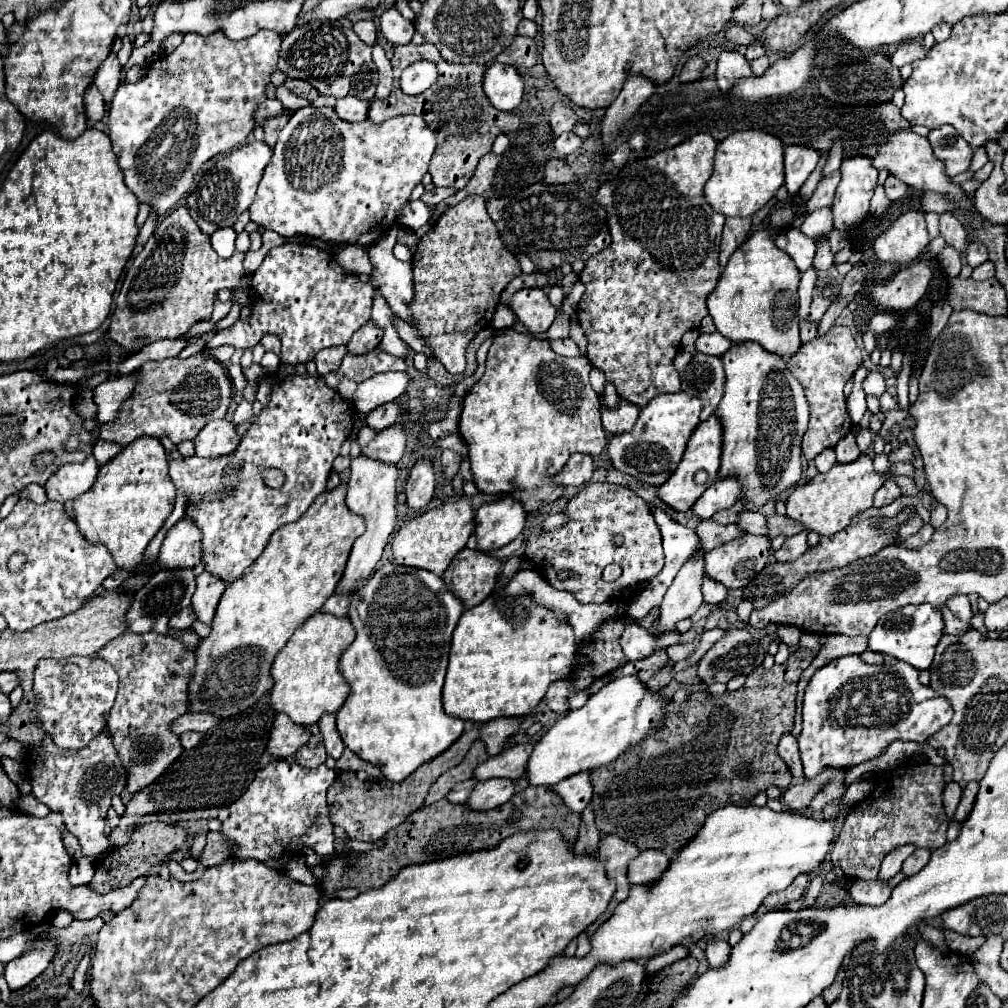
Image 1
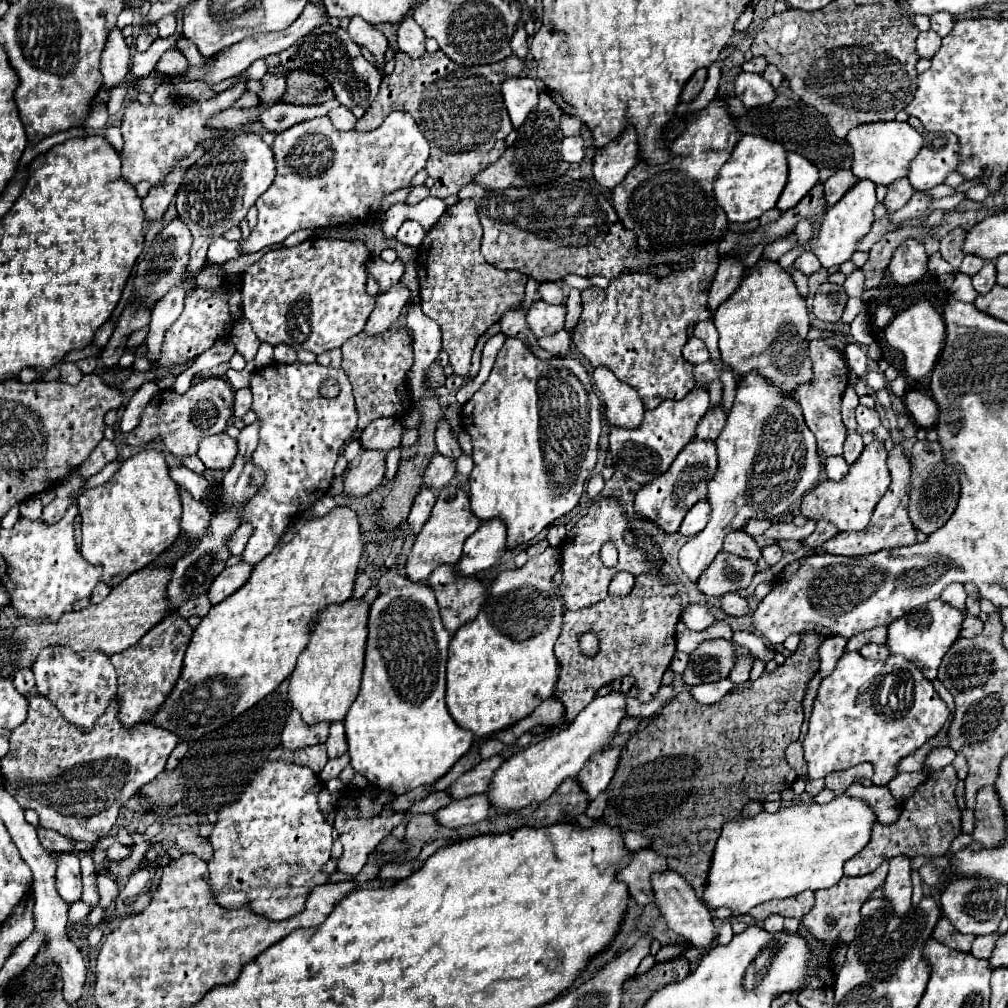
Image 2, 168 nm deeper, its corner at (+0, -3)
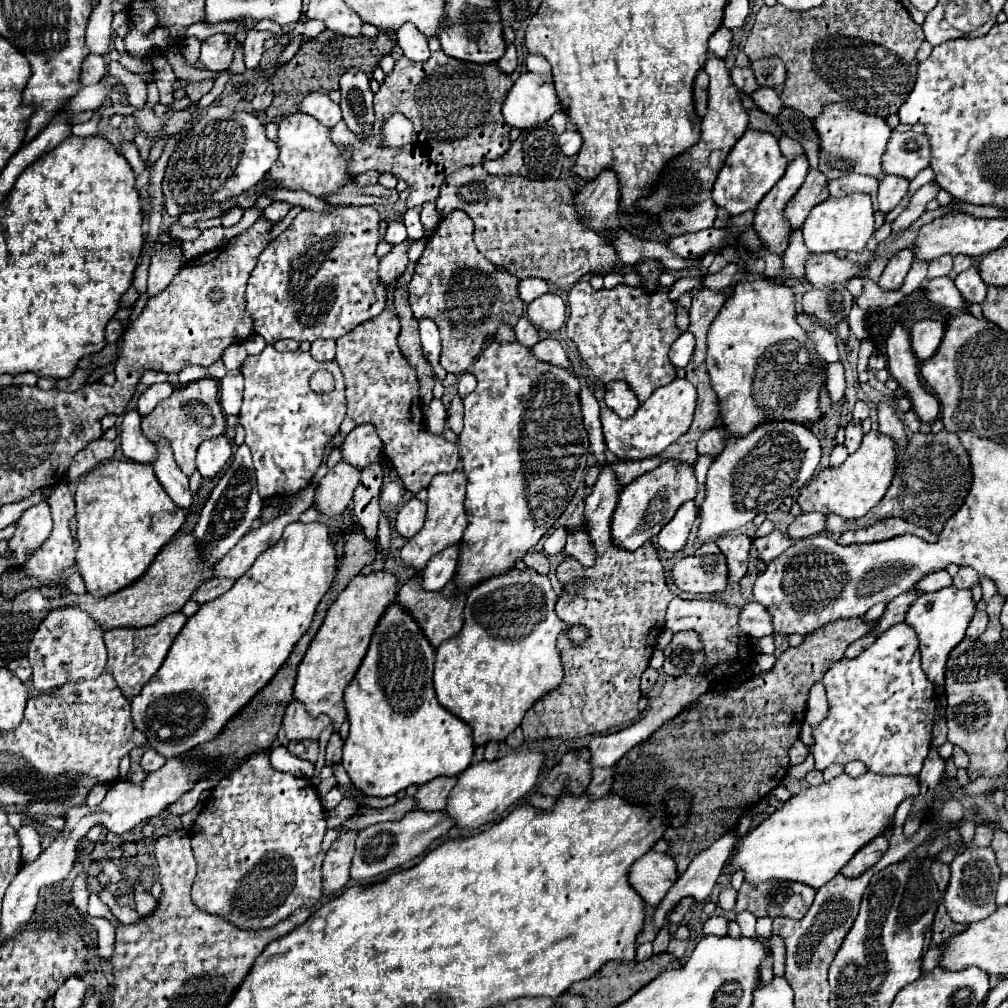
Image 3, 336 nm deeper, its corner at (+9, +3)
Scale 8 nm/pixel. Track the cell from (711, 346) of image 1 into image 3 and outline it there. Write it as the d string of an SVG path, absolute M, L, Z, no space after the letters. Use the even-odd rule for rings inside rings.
M686 331L672 343L672 349L670 349L668 357L670 357L674 367L686 367L692 353L694 353L694 335Z

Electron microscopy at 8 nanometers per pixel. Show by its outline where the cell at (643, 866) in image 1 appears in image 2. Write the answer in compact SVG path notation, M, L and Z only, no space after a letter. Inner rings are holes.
M667 869L667 871L657 871L655 875L651 875L651 891L653 891L653 903L657 905L661 917L665 919L671 931L675 931L681 939L685 939L693 947L709 949L715 943L713 917L709 909L697 899L693 887L687 885L677 871Z

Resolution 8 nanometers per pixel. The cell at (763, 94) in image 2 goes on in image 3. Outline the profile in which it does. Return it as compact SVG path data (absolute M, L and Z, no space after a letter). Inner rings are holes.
M760 87L756 93L752 93L752 99L762 111L766 111L770 115L780 115L780 111L784 109L784 103L778 97L778 93L768 87Z

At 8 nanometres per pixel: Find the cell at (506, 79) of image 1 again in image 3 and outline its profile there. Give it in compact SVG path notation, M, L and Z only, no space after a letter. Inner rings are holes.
M524 73L510 89L502 113L508 125L516 129L532 129L546 123L554 113L562 111L552 75Z

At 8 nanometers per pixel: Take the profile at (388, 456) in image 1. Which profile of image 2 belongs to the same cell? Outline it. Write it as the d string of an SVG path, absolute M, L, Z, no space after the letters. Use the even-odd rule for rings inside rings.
M361 451L349 461L345 475L345 495L359 497L367 495L383 483L385 477L385 455L383 451Z

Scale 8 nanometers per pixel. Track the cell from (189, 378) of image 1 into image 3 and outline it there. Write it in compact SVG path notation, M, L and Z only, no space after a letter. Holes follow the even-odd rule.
M202 377L184 387L178 387L168 399L160 401L150 415L142 417L142 431L148 439L166 437L174 451L174 459L178 467L188 477L192 477L192 473L196 471L198 445L226 431L226 415L218 403L218 381L212 377ZM190 401L200 401L200 403L190 403Z

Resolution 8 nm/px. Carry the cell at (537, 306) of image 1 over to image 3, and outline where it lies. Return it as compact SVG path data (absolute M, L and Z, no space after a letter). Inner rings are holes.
M546 293L528 305L528 319L536 329L554 333L566 321L566 303L556 293Z

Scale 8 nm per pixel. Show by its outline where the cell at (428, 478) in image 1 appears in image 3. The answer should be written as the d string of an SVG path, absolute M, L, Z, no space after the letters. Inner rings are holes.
M412 497L410 501L406 501L398 515L396 515L396 531L406 537L412 539L424 525L424 517L426 517L426 503L422 503L420 499Z

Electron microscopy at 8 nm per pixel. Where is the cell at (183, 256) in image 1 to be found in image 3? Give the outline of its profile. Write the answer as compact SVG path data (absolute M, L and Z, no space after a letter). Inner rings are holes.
M148 371L142 375L142 383L148 387L148 385L156 385L156 383L164 383L164 381L170 381L170 375L168 373L156 373L156 371Z

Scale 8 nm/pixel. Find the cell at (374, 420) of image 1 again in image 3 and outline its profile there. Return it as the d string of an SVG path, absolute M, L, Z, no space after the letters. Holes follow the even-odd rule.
M360 425L346 435L342 443L342 461L346 461L356 469L364 469L380 459L382 459L382 443L372 425Z

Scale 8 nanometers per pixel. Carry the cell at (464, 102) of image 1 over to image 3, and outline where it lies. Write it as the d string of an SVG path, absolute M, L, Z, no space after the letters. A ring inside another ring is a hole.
M436 51L424 63L414 63L406 57L398 59L392 75L386 77L380 91L374 95L376 127L372 139L358 141L340 121L330 129L330 139L338 149L350 149L350 175L360 175L368 169L390 171L408 183L410 197L406 207L420 207L438 197L444 177L464 165L480 165L502 157L510 149L510 125L502 117L502 101L510 91L512 79L504 75L496 63L474 65L446 57ZM390 113L410 117L414 125L414 141L406 149L386 149L382 145L382 121Z

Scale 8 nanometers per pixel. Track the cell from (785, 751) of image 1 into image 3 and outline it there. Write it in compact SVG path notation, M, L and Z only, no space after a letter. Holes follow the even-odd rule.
M796 741L796 743L790 747L790 763L792 763L792 765L802 763L802 761L806 759L806 755L808 755L808 749L802 745L802 741Z

